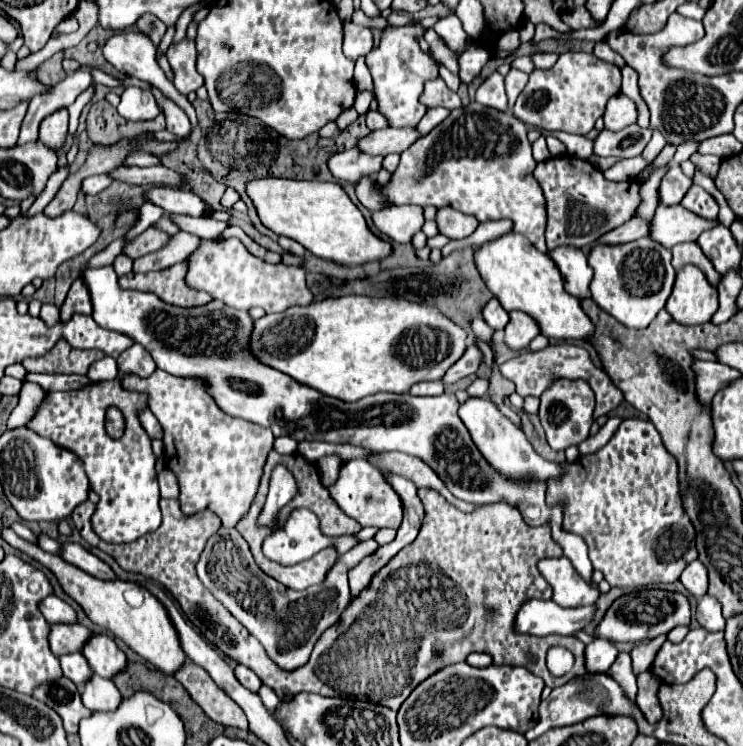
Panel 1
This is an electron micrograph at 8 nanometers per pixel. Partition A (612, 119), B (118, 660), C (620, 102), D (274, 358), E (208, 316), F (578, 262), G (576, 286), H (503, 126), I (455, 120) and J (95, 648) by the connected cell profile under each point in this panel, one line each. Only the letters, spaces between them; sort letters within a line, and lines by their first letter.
A C
B J
D
E
F G
H I

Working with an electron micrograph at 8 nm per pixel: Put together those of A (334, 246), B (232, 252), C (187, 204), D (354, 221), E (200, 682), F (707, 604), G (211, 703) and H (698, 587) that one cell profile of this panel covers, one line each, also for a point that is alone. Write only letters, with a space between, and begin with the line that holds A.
A D
B
C
E G
F
H

